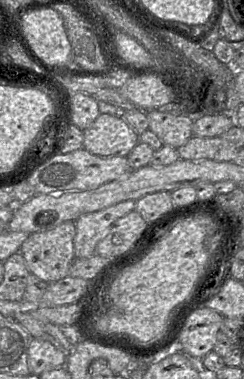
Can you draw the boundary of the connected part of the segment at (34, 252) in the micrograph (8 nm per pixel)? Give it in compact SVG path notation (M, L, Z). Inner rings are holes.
M75 221L31 233L19 250L30 273L48 283L67 277L75 260L75 233Z

